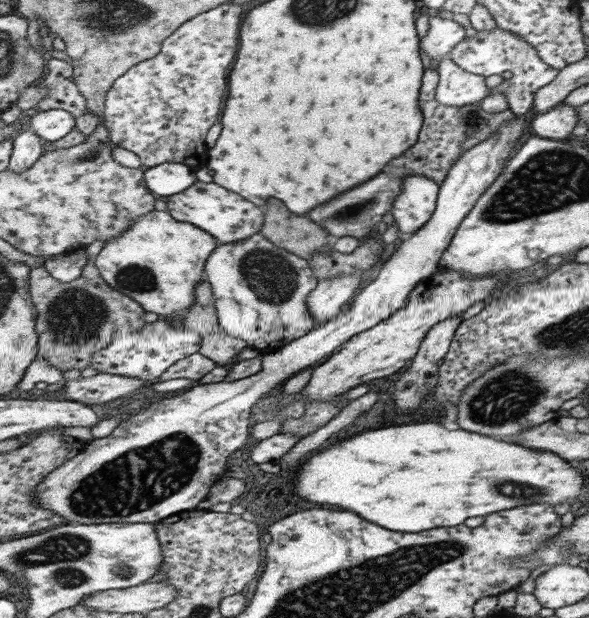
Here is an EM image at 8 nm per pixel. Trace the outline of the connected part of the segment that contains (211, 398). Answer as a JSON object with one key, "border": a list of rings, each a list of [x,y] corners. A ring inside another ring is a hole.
{"border":[[[515,115],[513,119],[508,122],[504,122],[486,141],[480,142],[477,146],[465,151],[461,155],[461,158],[455,161],[453,168],[450,170],[450,174],[447,175],[447,178],[440,186],[438,206],[435,209],[434,215],[431,217],[430,222],[425,224],[423,228],[420,228],[418,232],[415,233],[410,239],[401,242],[394,247],[380,268],[377,278],[372,283],[369,283],[357,296],[355,296],[351,306],[343,310],[335,319],[331,319],[325,324],[317,326],[317,328],[311,331],[308,335],[302,336],[300,339],[293,340],[293,342],[290,342],[287,346],[281,347],[277,352],[265,352],[262,357],[263,368],[253,376],[231,382],[220,381],[203,385],[197,384],[197,386],[193,386],[193,388],[185,390],[181,393],[181,395],[174,394],[173,397],[163,399],[162,401],[157,401],[156,403],[151,404],[148,409],[139,411],[137,414],[132,414],[128,419],[124,419],[123,422],[120,421],[120,425],[117,426],[117,428],[111,433],[111,436],[107,436],[103,439],[91,440],[89,446],[86,448],[87,452],[83,452],[83,456],[77,456],[75,460],[69,460],[63,468],[59,468],[59,472],[51,472],[51,476],[47,476],[47,480],[45,480],[43,484],[39,484],[39,506],[41,506],[41,508],[47,508],[47,510],[53,510],[53,512],[58,513],[59,516],[69,518],[70,524],[109,524],[117,522],[158,523],[160,520],[169,518],[174,514],[179,515],[183,512],[197,510],[203,500],[211,498],[214,484],[223,478],[225,464],[227,464],[227,460],[229,460],[231,453],[243,448],[243,446],[247,444],[247,438],[249,438],[249,435],[253,436],[253,434],[249,434],[249,425],[254,425],[252,420],[252,411],[254,410],[254,406],[263,397],[268,395],[273,388],[277,388],[281,382],[286,382],[289,378],[293,378],[297,372],[301,372],[301,370],[305,370],[309,367],[317,366],[320,362],[323,362],[327,358],[334,355],[340,350],[342,344],[349,342],[354,336],[357,336],[366,330],[371,330],[371,328],[375,328],[379,323],[382,323],[383,320],[387,320],[390,316],[393,316],[398,309],[403,308],[406,305],[406,302],[410,298],[410,294],[415,290],[415,288],[417,288],[417,286],[419,286],[419,283],[421,283],[422,280],[433,276],[435,272],[438,271],[438,266],[440,265],[442,256],[449,248],[451,242],[453,242],[455,234],[459,232],[458,230],[462,225],[463,219],[471,212],[471,210],[473,210],[473,207],[478,203],[478,200],[482,197],[482,194],[495,182],[495,180],[498,179],[499,175],[503,174],[504,168],[509,162],[507,158],[509,158],[511,150],[515,148],[515,144],[519,142],[519,138],[521,138],[521,132],[523,132],[523,130],[525,130],[525,120],[523,120],[523,118],[518,118],[517,115]]]}

